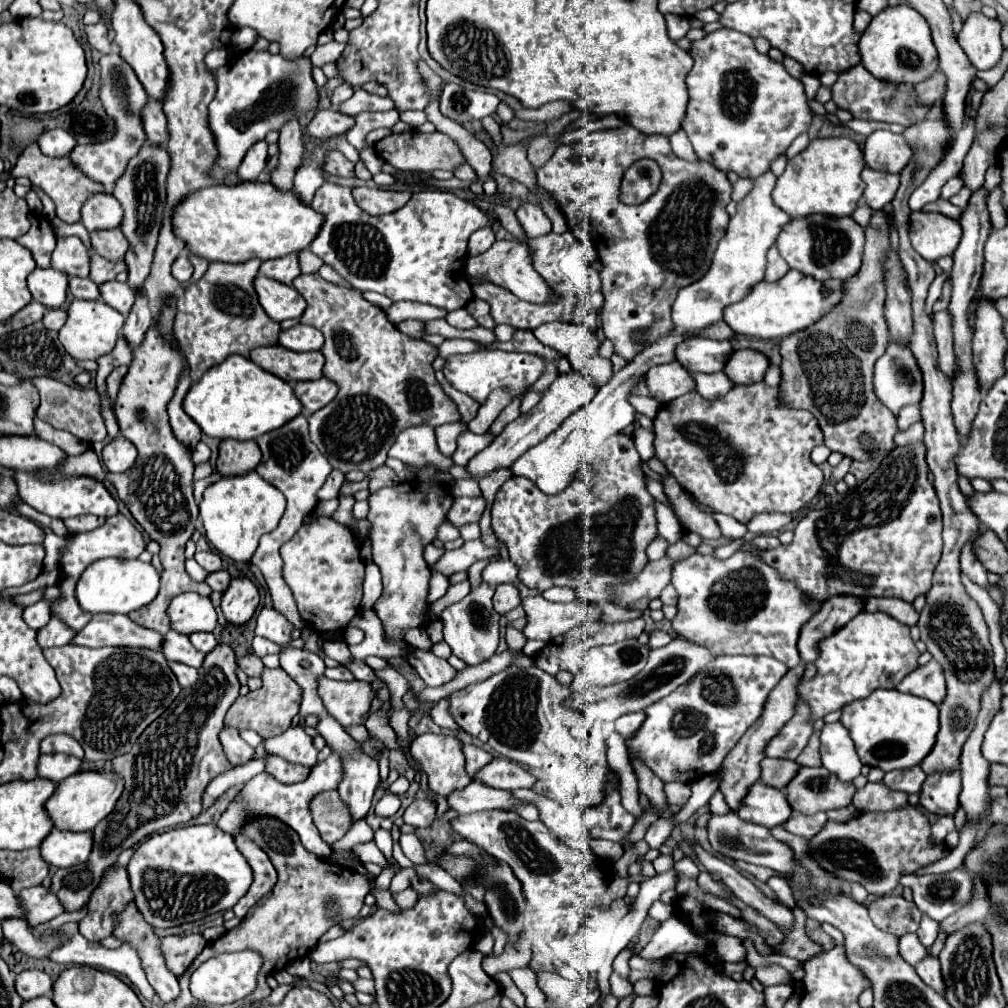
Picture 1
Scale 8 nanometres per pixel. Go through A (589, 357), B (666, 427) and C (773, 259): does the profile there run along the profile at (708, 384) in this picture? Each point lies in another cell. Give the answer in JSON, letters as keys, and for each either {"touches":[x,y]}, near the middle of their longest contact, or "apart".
{"A":"apart","B":{"touches":[716,398]},"C":"apart"}

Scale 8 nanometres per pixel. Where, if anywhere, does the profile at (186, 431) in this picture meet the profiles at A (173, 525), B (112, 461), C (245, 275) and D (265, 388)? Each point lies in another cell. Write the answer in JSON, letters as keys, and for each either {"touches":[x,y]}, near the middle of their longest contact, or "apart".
{"A":{"touches":[168,414]},"B":"apart","C":{"touches":[189,376]},"D":{"touches":[187,413]}}

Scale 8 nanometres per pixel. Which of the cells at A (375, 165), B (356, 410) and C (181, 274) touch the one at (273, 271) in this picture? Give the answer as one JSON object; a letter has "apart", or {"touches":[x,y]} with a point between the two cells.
{"A":"apart","B":{"touches":[296,278]},"C":"apart"}

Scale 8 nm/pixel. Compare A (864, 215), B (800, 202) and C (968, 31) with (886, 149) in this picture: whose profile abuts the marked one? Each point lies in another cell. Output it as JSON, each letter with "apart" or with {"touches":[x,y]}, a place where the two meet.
{"A":"apart","B":{"touches":[864,158]},"C":"apart"}

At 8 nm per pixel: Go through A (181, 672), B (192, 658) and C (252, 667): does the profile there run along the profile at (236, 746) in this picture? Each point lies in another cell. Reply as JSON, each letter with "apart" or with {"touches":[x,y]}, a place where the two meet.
{"A":"apart","B":"apart","C":"apart"}

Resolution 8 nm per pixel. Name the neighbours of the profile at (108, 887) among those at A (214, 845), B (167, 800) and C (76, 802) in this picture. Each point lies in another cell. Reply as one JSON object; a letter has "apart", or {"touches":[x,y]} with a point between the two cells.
{"A":{"touches":[130,882]},"B":{"touches":[99,881]},"C":"apart"}

